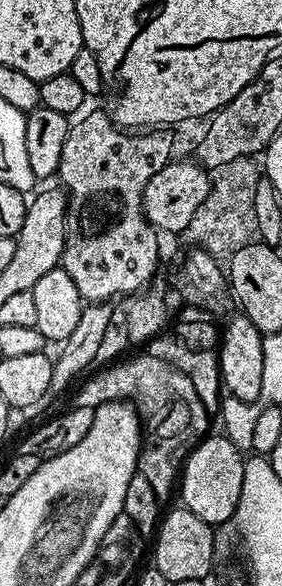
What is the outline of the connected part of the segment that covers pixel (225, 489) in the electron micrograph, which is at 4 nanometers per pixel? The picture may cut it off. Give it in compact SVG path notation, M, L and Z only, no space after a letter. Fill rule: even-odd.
M225 434L207 435L198 447L190 451L180 477L181 503L196 518L204 518L212 526L233 521L234 511L240 502L242 489L246 486L246 460L235 441Z

